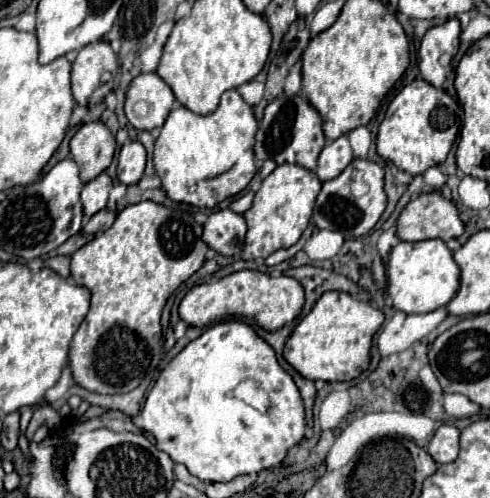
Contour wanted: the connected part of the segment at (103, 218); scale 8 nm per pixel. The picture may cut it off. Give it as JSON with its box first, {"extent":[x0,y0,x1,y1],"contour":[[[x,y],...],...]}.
{"extent":[81,210,115,234],"contour":[[[101,210],[101,212],[97,212],[95,216],[89,218],[89,222],[83,226],[81,234],[97,234],[97,232],[103,232],[103,230],[107,230],[113,224],[113,220],[115,220],[115,214],[107,212],[107,210]]]}

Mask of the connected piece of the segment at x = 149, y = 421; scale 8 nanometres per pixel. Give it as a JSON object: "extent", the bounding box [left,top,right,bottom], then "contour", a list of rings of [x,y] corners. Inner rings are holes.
{"extent":[133,320,305,482],"contour":[[[227,320],[209,326],[199,338],[189,342],[159,374],[151,388],[145,406],[133,422],[155,436],[159,450],[167,452],[173,462],[185,464],[187,470],[205,482],[229,482],[241,474],[259,474],[261,470],[275,468],[283,462],[289,448],[297,446],[305,438],[305,408],[293,378],[279,366],[275,350],[255,334],[255,330],[237,320]],[[241,378],[257,378],[269,396],[273,398],[273,410],[259,414],[243,400],[229,398],[229,390],[241,382]]]}

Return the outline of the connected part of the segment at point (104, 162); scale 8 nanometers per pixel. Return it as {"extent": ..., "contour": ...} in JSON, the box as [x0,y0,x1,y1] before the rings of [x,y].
{"extent":[71,122,115,184],"contour":[[[89,122],[71,138],[71,156],[79,166],[81,182],[87,184],[105,172],[113,160],[115,136],[103,122]]]}

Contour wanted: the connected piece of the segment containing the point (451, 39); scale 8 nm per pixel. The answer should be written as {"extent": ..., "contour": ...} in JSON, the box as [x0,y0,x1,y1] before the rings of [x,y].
{"extent":[419,18,461,88],"contour":[[[449,18],[447,22],[433,26],[425,32],[419,46],[419,70],[423,80],[441,88],[451,70],[451,60],[459,50],[459,34],[461,26],[457,18]]]}

